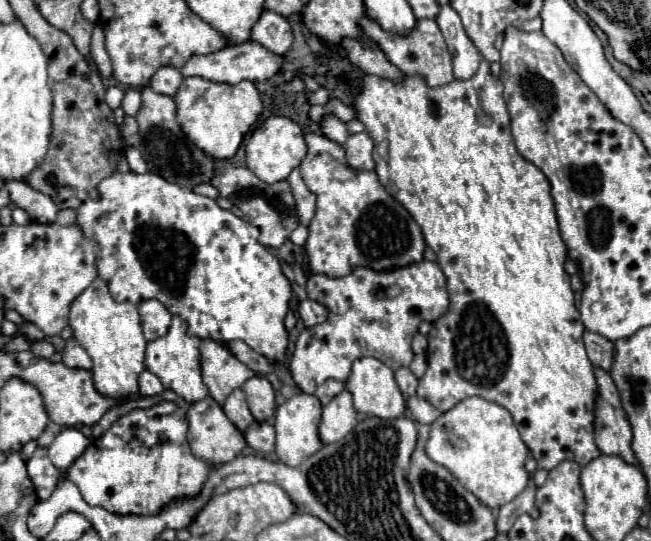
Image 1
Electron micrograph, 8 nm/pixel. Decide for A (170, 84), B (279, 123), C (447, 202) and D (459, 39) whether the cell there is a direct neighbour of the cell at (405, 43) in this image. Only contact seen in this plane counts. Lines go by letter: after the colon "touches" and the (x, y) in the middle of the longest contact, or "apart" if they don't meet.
A: apart
B: apart
C: touches (426, 82)
D: touches (446, 47)

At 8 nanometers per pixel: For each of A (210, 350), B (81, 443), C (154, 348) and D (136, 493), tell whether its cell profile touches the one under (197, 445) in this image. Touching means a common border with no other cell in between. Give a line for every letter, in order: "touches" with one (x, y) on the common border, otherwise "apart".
A: touches (215, 399)
B: apart
C: touches (199, 399)
D: touches (189, 443)

